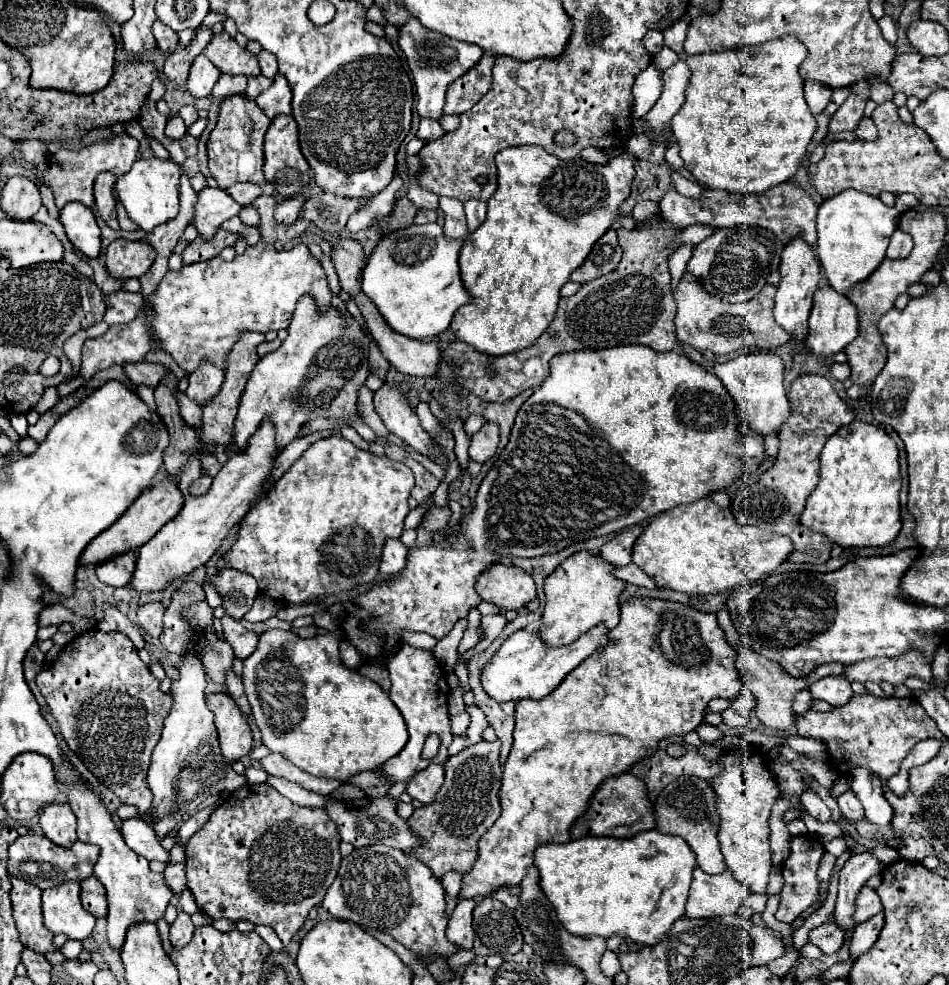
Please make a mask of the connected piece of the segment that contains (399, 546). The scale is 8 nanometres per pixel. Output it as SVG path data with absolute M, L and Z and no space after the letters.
M388 540L382 552L382 562L380 562L380 572L386 576L394 576L400 572L400 568L404 568L406 564L406 554L408 548L400 542L400 540Z

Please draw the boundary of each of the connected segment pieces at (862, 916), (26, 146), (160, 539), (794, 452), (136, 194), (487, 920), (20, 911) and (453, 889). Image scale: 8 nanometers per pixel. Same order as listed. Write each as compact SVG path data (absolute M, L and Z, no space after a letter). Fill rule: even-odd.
M864 886L858 896L856 896L856 910L854 910L854 920L860 922L866 922L870 916L878 914L882 910L882 904L880 904L880 896L876 894L876 890Z
M26 140L18 146L18 152L22 154L22 158L34 166L42 164L48 160L48 148L42 140Z
M264 422L262 428L250 438L246 452L232 454L224 462L208 494L204 494L202 498L192 496L188 492L184 494L186 504L182 512L174 520L170 520L152 540L148 540L148 544L140 548L140 558L136 560L136 570L128 586L140 594L160 592L172 582L184 580L188 574L204 566L216 552L220 542L226 538L226 534L232 530L232 526L246 516L250 504L258 496L262 496L262 486L266 484L270 470L274 468L274 458L270 458L274 452L274 428Z
M800 376L792 384L788 400L792 414L778 434L780 450L774 466L754 484L748 484L746 478L730 508L740 524L752 524L762 530L786 534L794 544L794 550L788 556L790 562L824 564L830 558L832 540L822 532L814 534L814 530L804 528L800 524L800 514L804 512L804 504L818 484L820 452L828 436L832 436L838 428L850 424L856 418L856 412L836 394L832 382L824 376Z
M148 158L136 160L130 172L116 180L118 200L124 204L132 222L136 222L144 232L152 232L156 226L172 220L178 214L178 188L180 188L180 166L172 160Z
M490 896L474 908L474 930L492 954L512 956L522 950L524 938L512 910Z
M12 880L12 908L16 928L20 932L20 942L34 952L50 952L58 950L52 946L54 934L50 934L42 924L42 890L38 886L26 884L24 880Z
M448 872L442 876L442 886L444 886L446 894L452 898L456 898L460 894L460 882L462 882L462 876L458 872Z

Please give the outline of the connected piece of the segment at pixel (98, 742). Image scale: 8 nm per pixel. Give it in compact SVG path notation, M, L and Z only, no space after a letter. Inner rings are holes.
M90 630L72 638L58 658L52 662L52 668L42 670L36 676L36 684L46 698L52 716L60 726L60 734L64 736L70 750L88 766L88 770L108 786L124 804L134 804L146 816L152 792L146 784L146 772L150 764L150 754L158 744L162 722L166 712L170 712L172 696L160 692L160 682L152 676L152 672L138 658L136 646L122 632L102 632Z

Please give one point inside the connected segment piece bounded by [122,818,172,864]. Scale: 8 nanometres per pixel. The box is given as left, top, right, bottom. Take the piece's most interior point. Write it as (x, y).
(139, 836)

